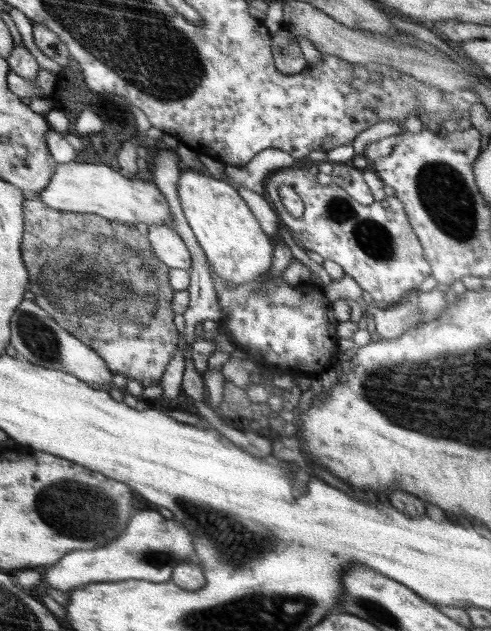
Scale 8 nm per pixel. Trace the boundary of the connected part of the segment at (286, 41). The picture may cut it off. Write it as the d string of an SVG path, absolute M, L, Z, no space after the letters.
M287 30L277 31L273 35L271 50L273 50L275 66L281 75L301 73L309 65L299 48L298 39Z

